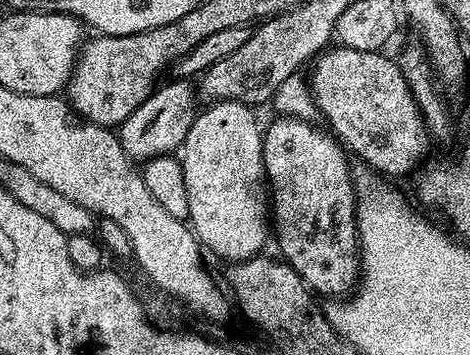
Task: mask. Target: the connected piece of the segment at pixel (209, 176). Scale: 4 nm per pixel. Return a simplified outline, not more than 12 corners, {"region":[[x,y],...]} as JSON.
{"region":[[255,109],[199,111],[180,159],[189,225],[226,262],[272,232]]}

